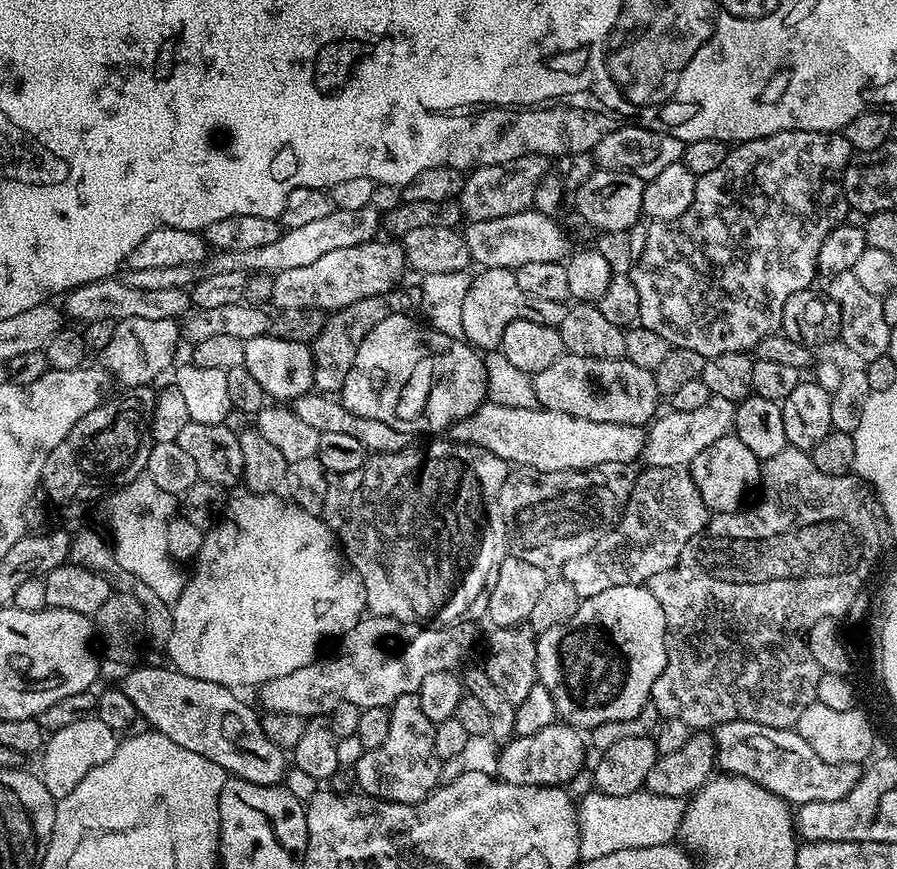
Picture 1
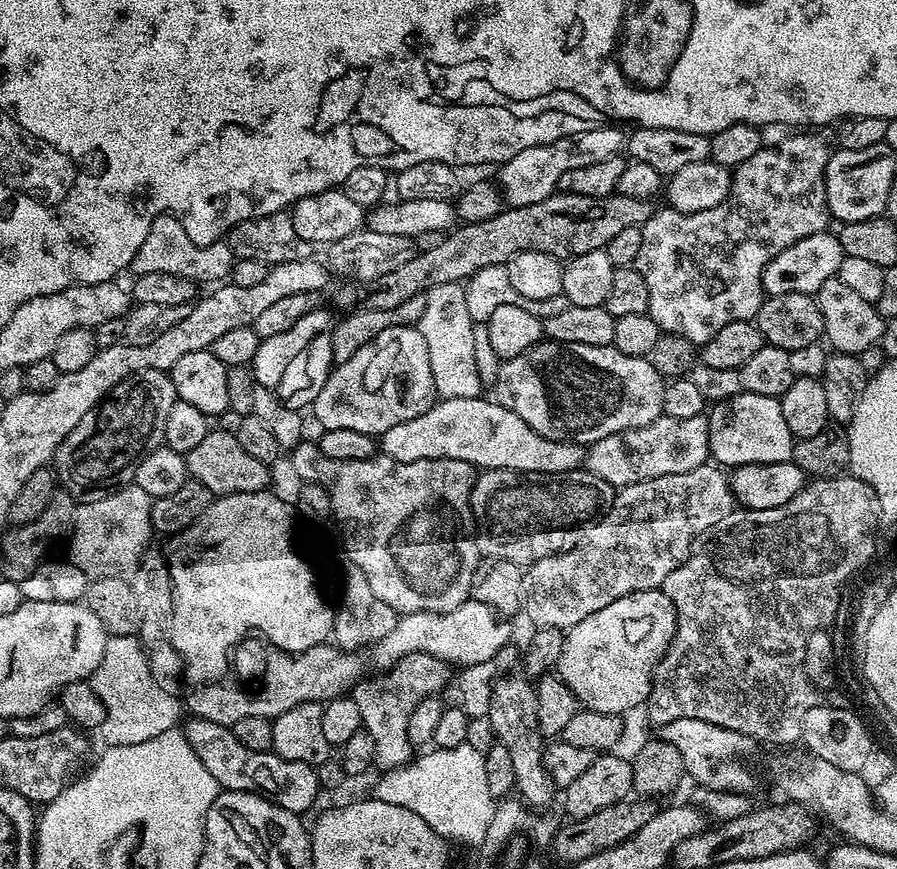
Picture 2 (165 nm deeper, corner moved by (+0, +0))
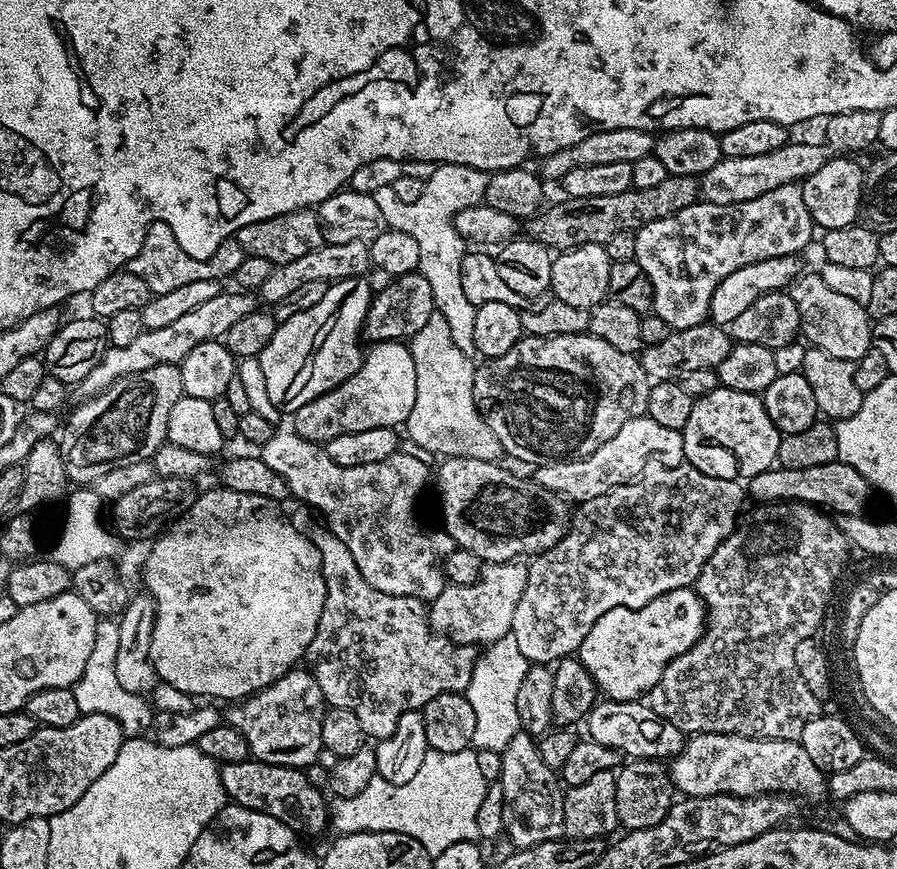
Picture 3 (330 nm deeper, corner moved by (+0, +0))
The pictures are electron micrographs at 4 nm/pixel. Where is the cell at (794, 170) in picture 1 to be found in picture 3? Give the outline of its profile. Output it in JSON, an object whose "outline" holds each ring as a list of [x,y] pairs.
{"outline":[[[787,184],[770,190],[770,194],[758,194],[758,198],[750,198],[750,202],[697,202],[694,206],[686,206],[686,210],[678,210],[678,214],[670,214],[670,218],[658,218],[658,222],[650,222],[637,228],[634,242],[635,260],[638,266],[642,266],[642,270],[646,270],[650,286],[654,286],[654,315],[662,318],[662,322],[666,322],[669,329],[689,328],[709,319],[714,290],[718,290],[718,282],[722,282],[726,274],[734,274],[734,270],[742,270],[742,266],[753,264],[756,260],[796,256],[811,242],[812,232],[814,233],[814,225],[810,210],[806,210],[800,184]]]}

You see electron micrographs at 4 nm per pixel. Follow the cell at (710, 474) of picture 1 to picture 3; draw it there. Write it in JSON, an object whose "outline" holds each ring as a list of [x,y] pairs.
{"outline":[[[841,460],[826,462],[826,466],[809,466],[802,470],[790,470],[773,466],[762,474],[754,474],[752,480],[747,481],[746,492],[753,501],[760,504],[774,504],[777,502],[795,502],[797,504],[811,504],[832,514],[861,515],[868,504],[870,485],[854,466]]]}

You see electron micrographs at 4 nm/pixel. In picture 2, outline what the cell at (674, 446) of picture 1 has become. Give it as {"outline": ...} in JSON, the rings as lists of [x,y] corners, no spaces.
{"outline":[[[662,414],[646,426],[615,432],[597,440],[587,449],[586,471],[619,490],[650,478],[662,478],[666,474],[686,474],[686,470],[705,467],[709,460],[707,415],[670,418]]]}

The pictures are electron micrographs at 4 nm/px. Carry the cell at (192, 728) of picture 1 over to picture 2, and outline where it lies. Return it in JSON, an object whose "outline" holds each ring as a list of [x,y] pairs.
{"outline":[[[195,718],[189,721],[188,725],[183,725],[184,736],[198,754],[198,758],[202,758],[206,770],[214,774],[221,789],[229,792],[254,792],[258,796],[267,796],[272,803],[297,814],[303,814],[312,807],[316,792],[321,788],[313,765],[287,760],[273,751],[250,750],[232,733],[229,725]]]}

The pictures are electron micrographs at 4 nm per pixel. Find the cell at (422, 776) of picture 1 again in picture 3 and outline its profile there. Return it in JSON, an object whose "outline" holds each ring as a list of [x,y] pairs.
{"outline":[[[300,502],[295,506],[297,508],[290,512],[294,530],[318,546],[318,554],[322,558],[322,578],[326,582],[322,618],[318,618],[318,630],[306,653],[307,667],[318,682],[325,701],[334,708],[354,710],[365,737],[372,739],[373,736],[373,741],[379,742],[394,732],[394,726],[402,714],[424,709],[432,698],[440,694],[464,694],[470,686],[471,672],[478,657],[477,649],[471,644],[455,644],[447,636],[433,632],[425,601],[374,590],[374,586],[362,578],[362,570],[358,570],[358,562],[354,562],[354,554],[350,554],[346,542],[339,540],[307,504]]]}

